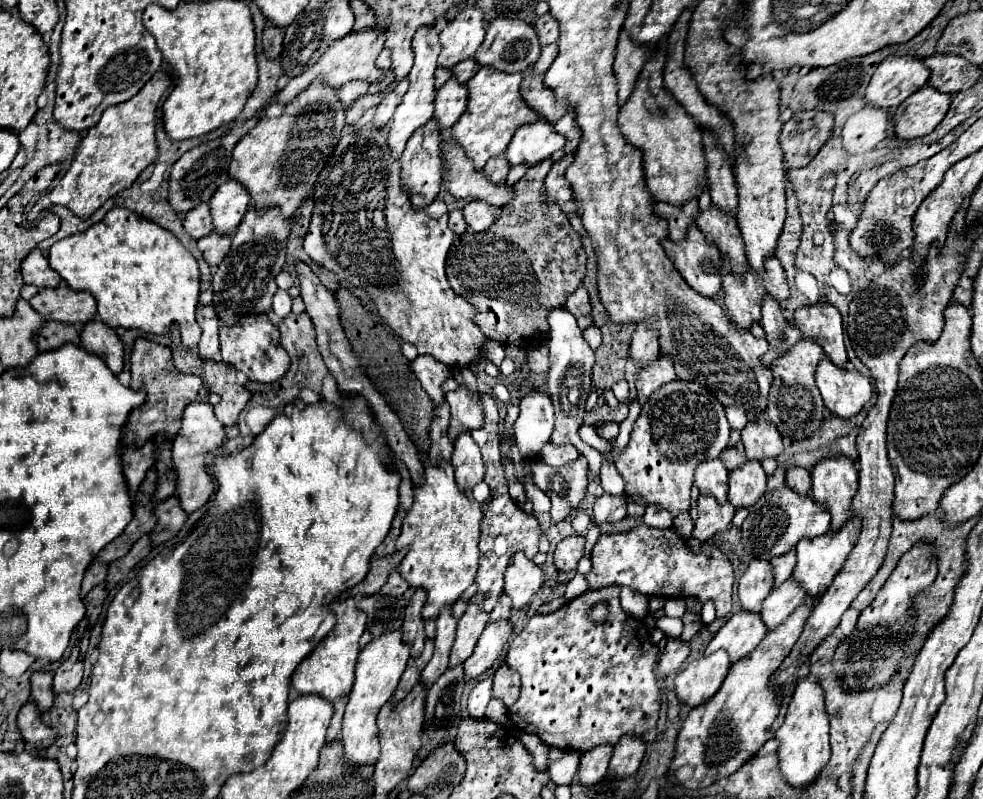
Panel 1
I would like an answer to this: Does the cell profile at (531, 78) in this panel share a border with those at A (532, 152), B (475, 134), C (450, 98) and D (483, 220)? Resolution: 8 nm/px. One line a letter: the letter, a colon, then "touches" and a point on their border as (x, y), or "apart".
A: touches (547, 120)
B: touches (524, 100)
C: apart
D: apart

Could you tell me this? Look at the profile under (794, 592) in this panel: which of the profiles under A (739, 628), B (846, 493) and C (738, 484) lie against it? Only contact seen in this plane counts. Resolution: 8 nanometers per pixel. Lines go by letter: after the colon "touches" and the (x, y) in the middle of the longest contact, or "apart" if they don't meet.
A: touches (763, 621)
B: apart
C: apart

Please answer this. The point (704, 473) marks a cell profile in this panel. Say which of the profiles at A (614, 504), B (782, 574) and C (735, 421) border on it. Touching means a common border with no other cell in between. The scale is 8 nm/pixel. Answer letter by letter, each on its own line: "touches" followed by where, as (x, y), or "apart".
A: apart
B: apart
C: apart

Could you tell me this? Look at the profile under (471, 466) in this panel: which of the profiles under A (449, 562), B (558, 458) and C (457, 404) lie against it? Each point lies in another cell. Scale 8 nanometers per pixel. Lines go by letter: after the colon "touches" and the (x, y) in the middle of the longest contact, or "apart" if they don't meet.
A: touches (455, 479)
B: apart
C: touches (461, 433)

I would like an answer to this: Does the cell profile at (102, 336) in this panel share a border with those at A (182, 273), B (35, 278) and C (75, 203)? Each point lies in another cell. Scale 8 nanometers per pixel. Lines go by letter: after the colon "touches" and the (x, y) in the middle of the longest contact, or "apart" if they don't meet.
A: touches (107, 324)
B: apart
C: apart

